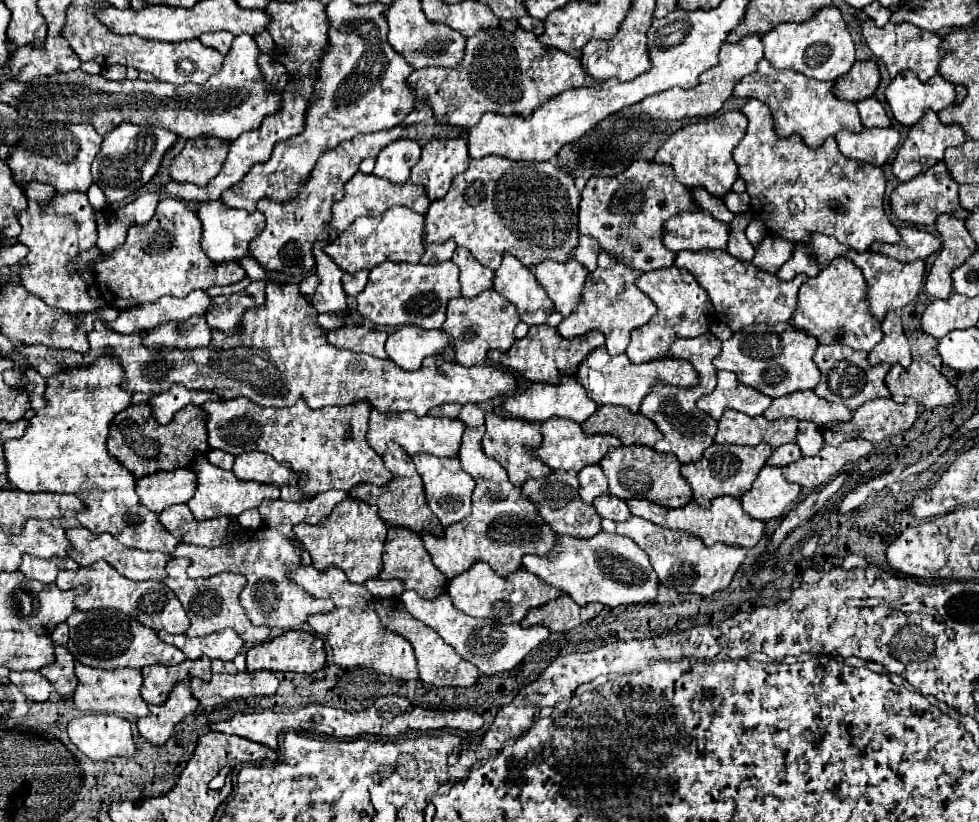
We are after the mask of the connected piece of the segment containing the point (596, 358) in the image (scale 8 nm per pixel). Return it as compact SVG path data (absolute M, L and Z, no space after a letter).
M601 345L593 353L589 353L589 357L579 365L577 379L587 389L589 399L593 399L595 403L599 403L599 405L605 405L605 403L621 405L621 407L631 409L633 413L639 411L641 401L645 399L645 395L651 393L651 387L655 383L677 385L677 387L687 389L687 387L697 385L697 381L699 381L695 367L689 361L685 361L685 359L673 359L673 357L669 357L665 361L651 361L651 363L635 365L635 363L629 361L629 357L625 353L615 355L615 357L609 355L605 345Z

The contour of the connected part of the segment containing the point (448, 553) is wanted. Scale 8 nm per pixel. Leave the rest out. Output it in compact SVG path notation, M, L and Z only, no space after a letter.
M475 403L463 405L459 419L467 423L467 431L465 431L461 451L459 451L459 461L463 469L469 471L471 477L477 481L471 497L473 509L471 509L471 515L465 517L463 521L449 525L445 531L445 537L421 533L421 539L435 567L447 579L453 579L465 573L475 561L485 561L493 567L493 571L499 577L507 577L523 567L521 559L527 553L549 557L551 549L557 543L557 535L551 529L551 525L539 517L539 511L535 509L533 501L521 493L521 487L515 487L509 481L505 469L497 461L485 457L481 449L481 437L483 437L481 407Z

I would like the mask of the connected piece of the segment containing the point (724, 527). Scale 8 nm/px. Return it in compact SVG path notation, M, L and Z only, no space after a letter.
M719 497L713 501L711 509L701 509L695 501L687 503L681 509L665 509L661 505L653 505L651 501L645 501L645 499L629 499L627 505L631 509L631 515L637 515L641 519L647 519L647 521L667 527L667 529L679 529L689 535L695 535L707 547L711 547L713 543L725 543L725 545L739 545L739 547L749 549L761 541L763 529L765 529L765 523L749 517L749 513L743 511L741 501L735 497Z

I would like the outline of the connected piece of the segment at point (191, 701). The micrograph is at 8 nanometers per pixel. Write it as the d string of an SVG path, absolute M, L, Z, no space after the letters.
M181 683L173 689L165 705L149 705L149 715L137 721L137 729L151 745L163 745L173 737L175 725L179 725L195 709L197 699L193 697L189 685Z

